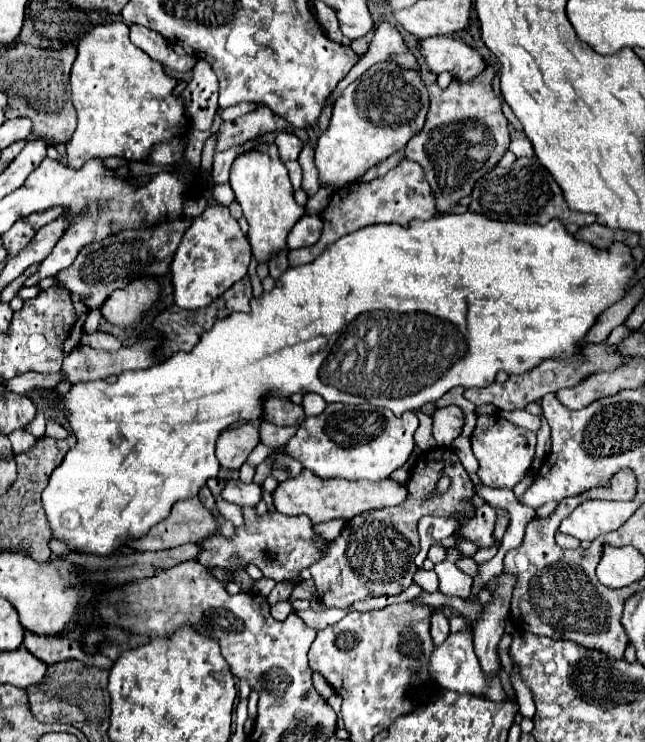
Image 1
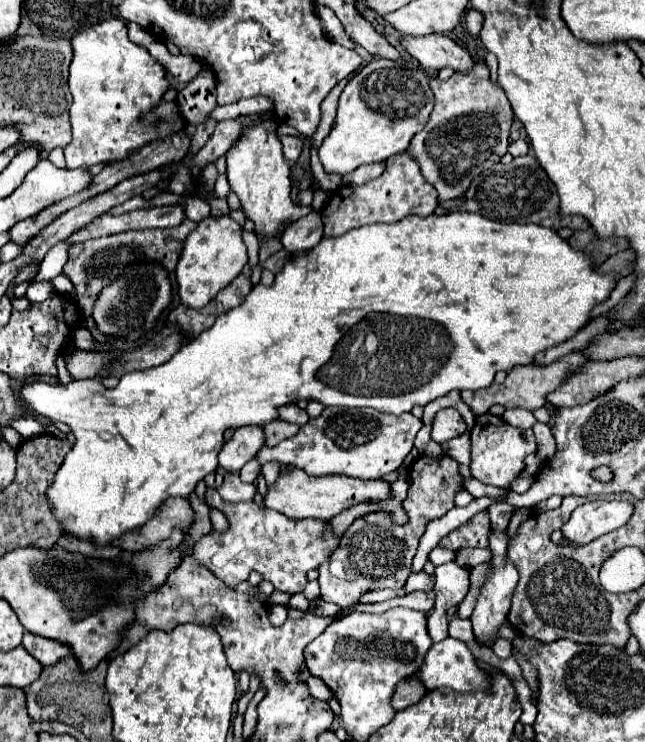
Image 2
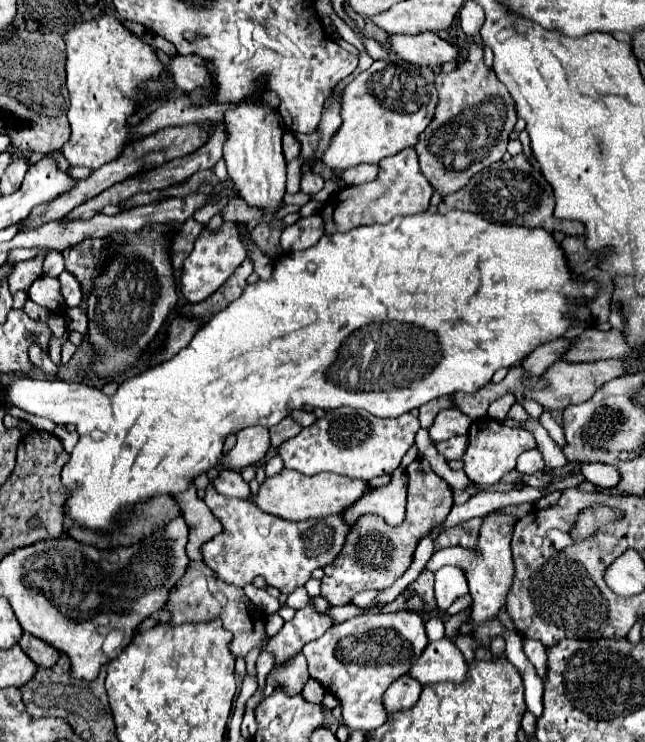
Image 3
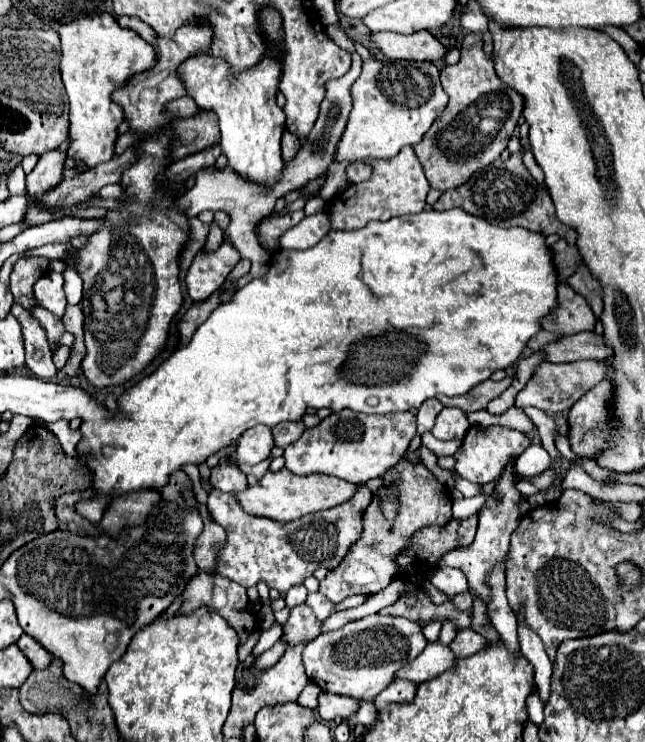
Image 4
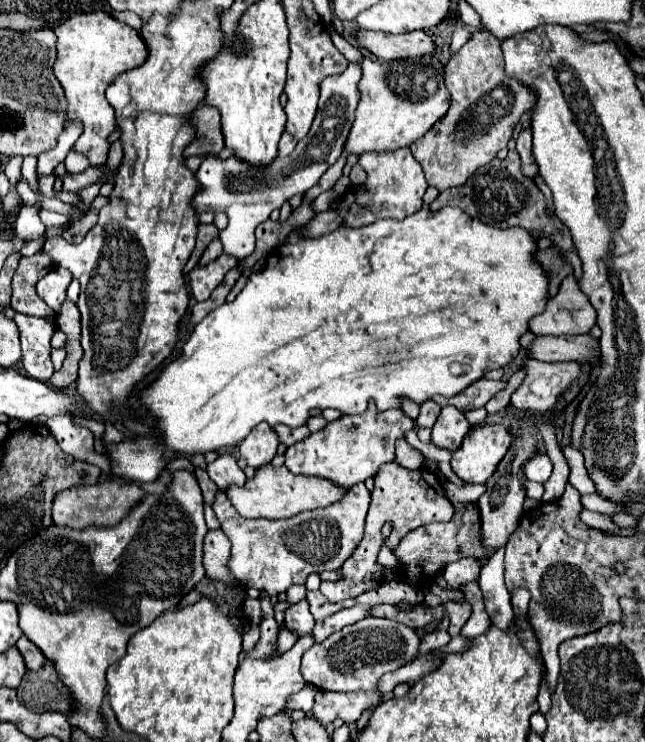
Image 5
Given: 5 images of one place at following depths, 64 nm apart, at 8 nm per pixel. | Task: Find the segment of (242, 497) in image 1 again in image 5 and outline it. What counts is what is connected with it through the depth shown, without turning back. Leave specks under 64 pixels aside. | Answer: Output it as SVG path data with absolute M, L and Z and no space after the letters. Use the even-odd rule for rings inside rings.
M228 452L218 454L218 458L214 462L206 464L206 472L220 490L228 488L230 484L240 484L242 486L246 482L246 476L244 476L242 468L236 464L236 458Z

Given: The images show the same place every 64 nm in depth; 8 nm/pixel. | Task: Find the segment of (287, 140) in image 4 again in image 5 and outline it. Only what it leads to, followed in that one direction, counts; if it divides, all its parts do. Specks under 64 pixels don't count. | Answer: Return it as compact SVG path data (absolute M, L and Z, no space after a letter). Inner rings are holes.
M284 132L280 138L280 144L278 144L278 156L288 156L296 148L296 144L298 144L298 140L294 136L290 136L288 132Z

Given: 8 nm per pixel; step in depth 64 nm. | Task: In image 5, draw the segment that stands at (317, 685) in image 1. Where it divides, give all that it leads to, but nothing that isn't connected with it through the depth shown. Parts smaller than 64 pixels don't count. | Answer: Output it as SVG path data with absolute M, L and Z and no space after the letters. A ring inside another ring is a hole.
M310 684L304 686L300 692L292 694L288 700L286 700L286 706L282 710L304 710L304 712L310 712L312 710L312 704L314 704L314 696L316 696L316 688L312 688Z

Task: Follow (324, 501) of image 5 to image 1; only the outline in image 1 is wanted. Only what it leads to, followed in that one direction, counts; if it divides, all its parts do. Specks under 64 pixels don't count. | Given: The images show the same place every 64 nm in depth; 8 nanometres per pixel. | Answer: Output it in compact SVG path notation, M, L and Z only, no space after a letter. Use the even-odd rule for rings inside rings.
M302 470L300 476L294 476L292 480L280 482L278 488L272 492L274 508L286 516L300 516L306 514L314 524L328 522L334 518L354 518L356 514L362 514L366 510L386 508L386 506L398 506L406 500L408 490L400 482L394 482L392 478L380 480L376 484L368 480L324 480L316 474Z

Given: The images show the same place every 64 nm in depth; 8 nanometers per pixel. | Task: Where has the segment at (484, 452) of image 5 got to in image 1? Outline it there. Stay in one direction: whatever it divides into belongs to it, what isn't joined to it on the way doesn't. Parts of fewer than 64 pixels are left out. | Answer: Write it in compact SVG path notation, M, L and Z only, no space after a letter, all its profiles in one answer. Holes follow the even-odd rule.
M480 414L470 440L472 440L472 452L480 466L476 476L484 486L514 488L530 470L536 448L536 434L532 430L518 428L500 414Z

